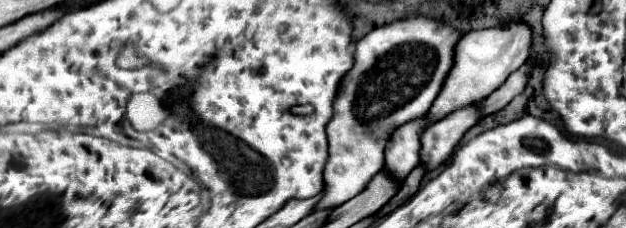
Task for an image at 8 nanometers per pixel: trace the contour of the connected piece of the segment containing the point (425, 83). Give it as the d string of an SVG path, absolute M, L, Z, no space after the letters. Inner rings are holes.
M415 17L377 27L355 47L355 63L339 83L333 101L333 117L327 123L329 157L323 169L323 195L313 211L335 209L361 193L379 169L389 137L405 123L421 119L427 105L443 85L443 73L451 65L451 45L461 33L445 23Z

